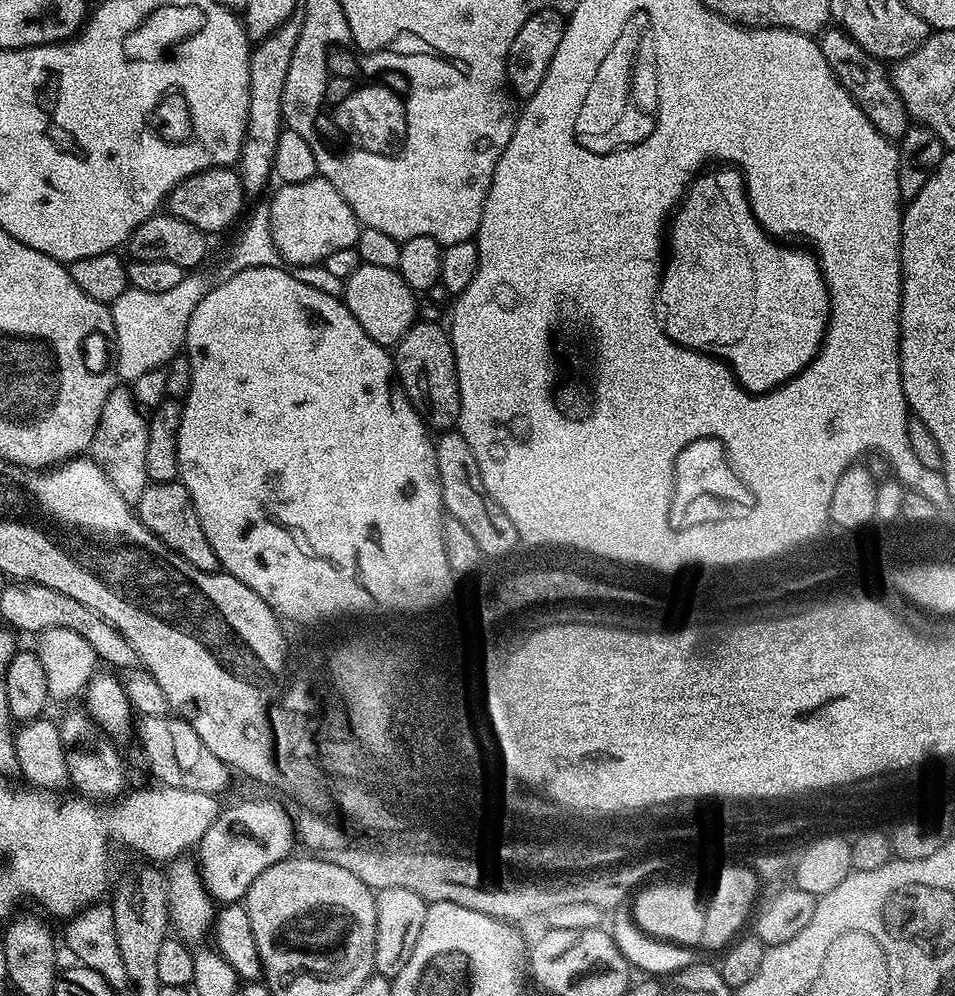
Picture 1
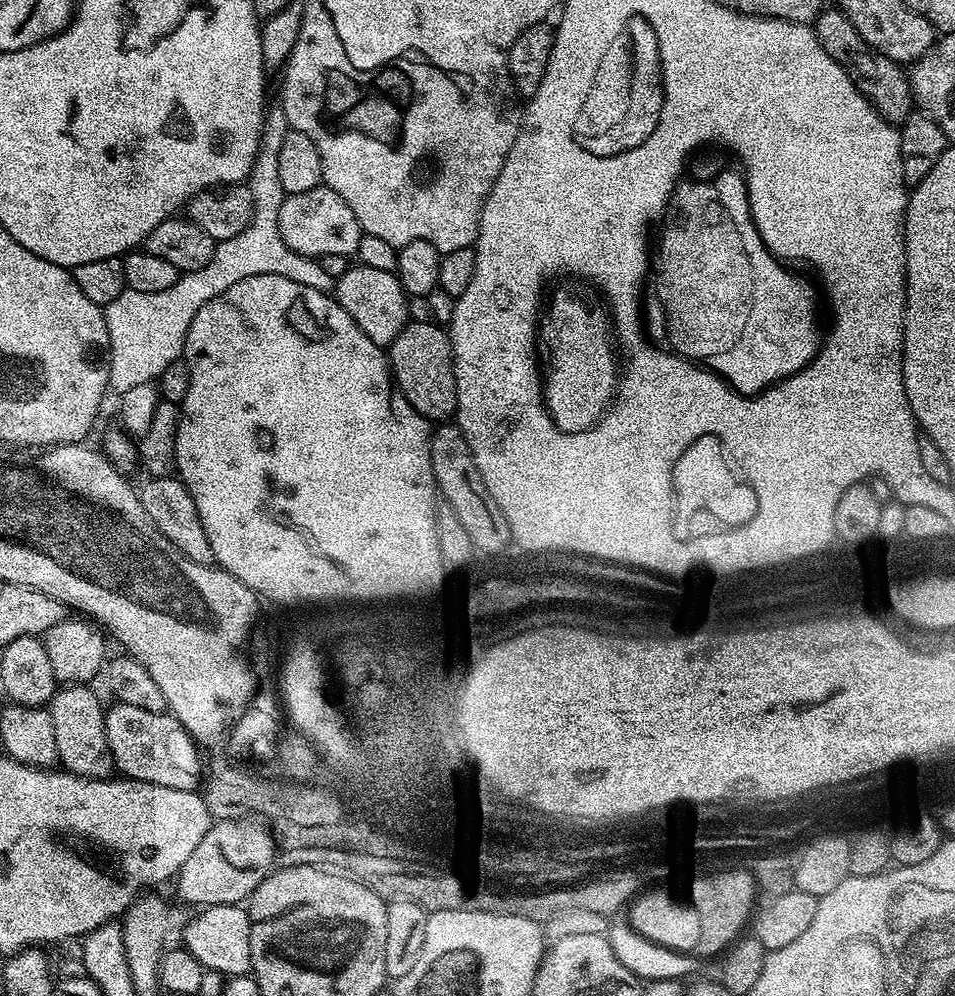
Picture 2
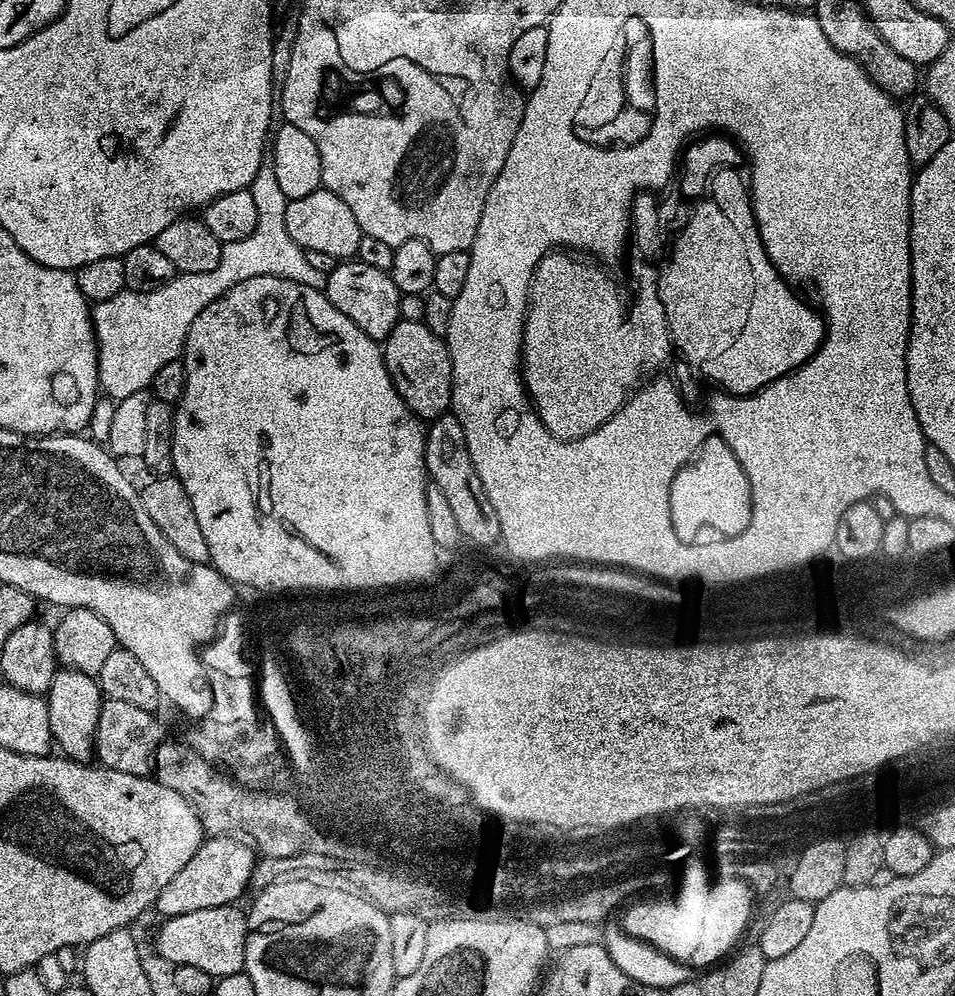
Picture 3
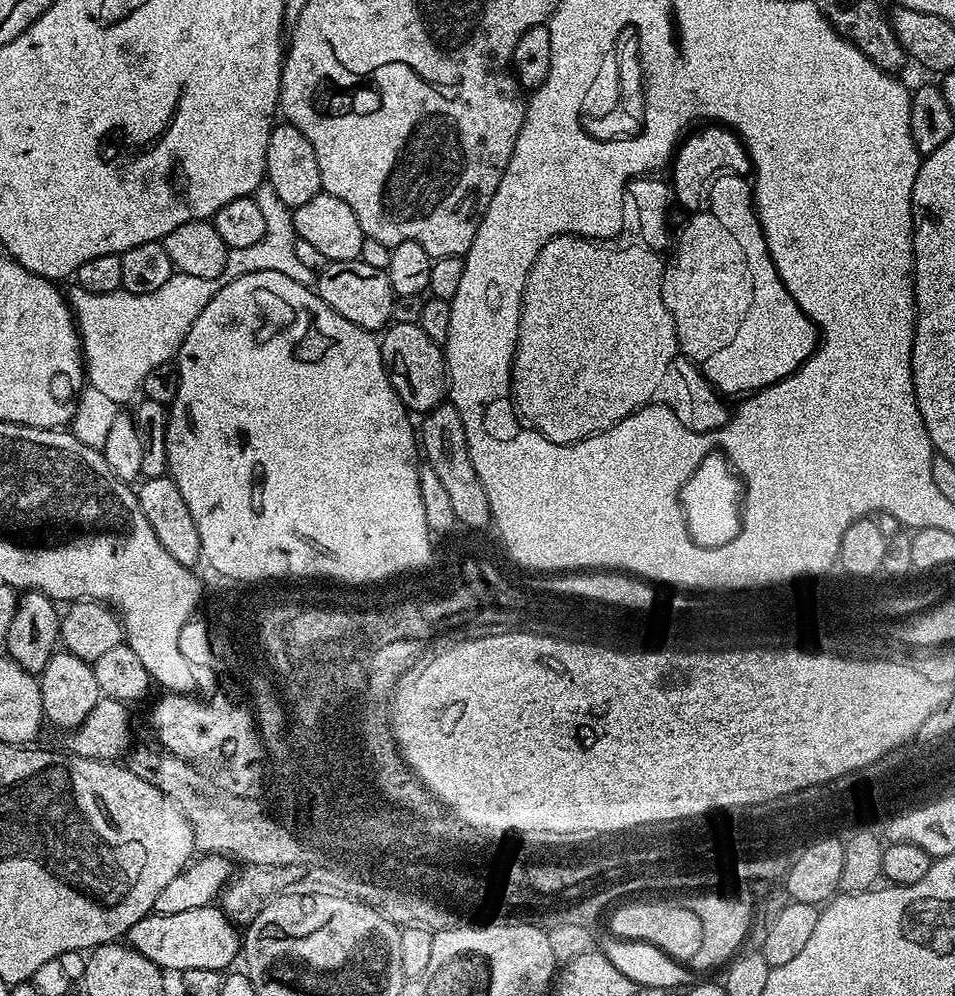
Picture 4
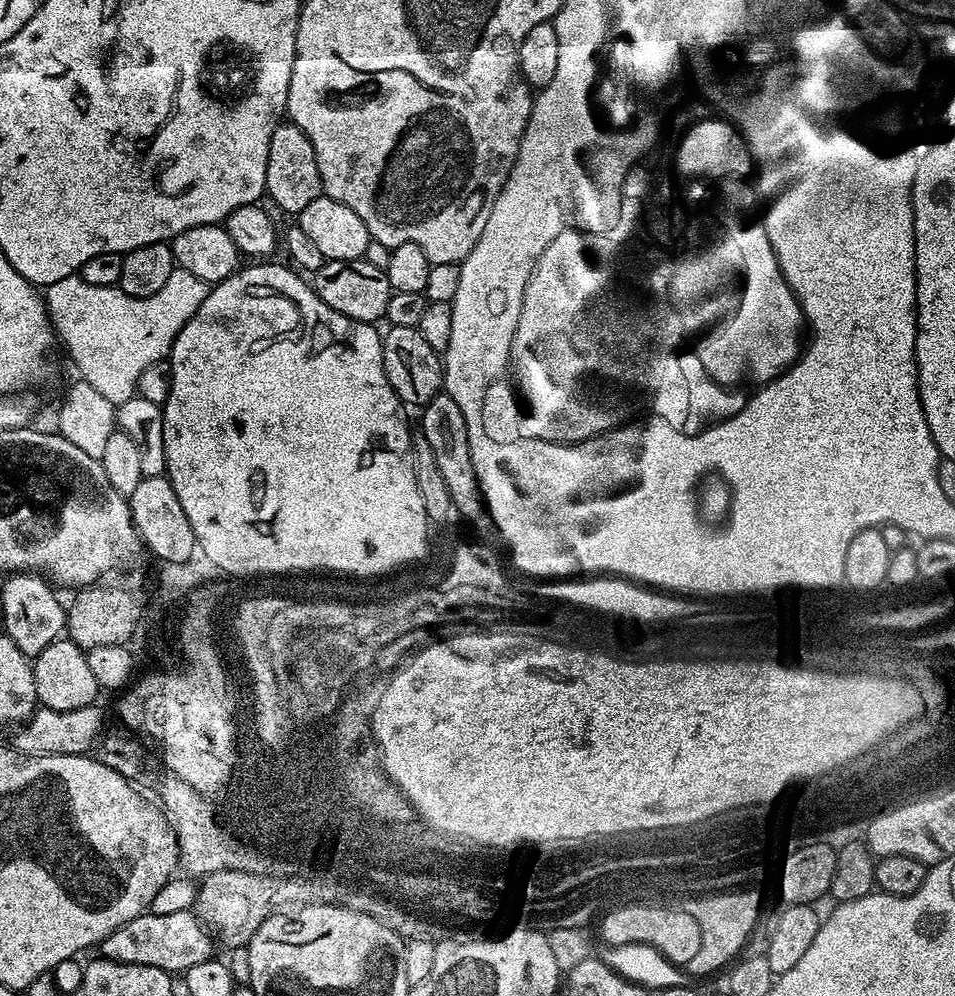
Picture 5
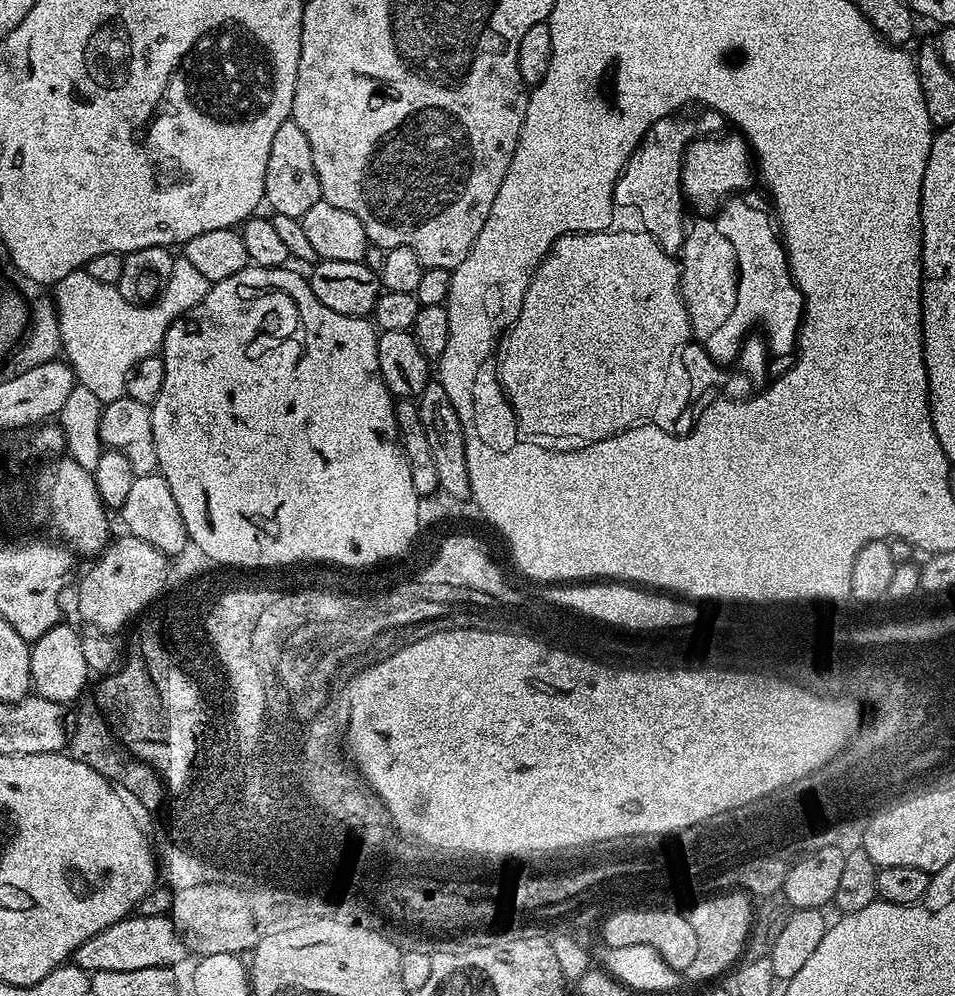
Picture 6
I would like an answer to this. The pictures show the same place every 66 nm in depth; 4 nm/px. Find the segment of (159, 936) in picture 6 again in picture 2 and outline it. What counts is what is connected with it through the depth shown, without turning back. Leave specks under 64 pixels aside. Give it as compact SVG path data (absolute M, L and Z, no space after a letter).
M240 904L210 905L201 907L197 916L184 928L182 946L202 967L210 972L219 972L221 977L246 976L251 973L250 926L247 907Z

